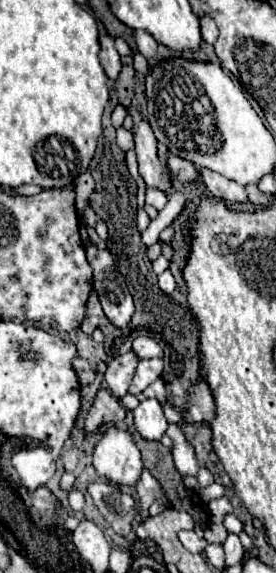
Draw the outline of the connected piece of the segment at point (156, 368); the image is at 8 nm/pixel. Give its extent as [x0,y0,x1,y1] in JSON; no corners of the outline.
[129,359,163,395]

